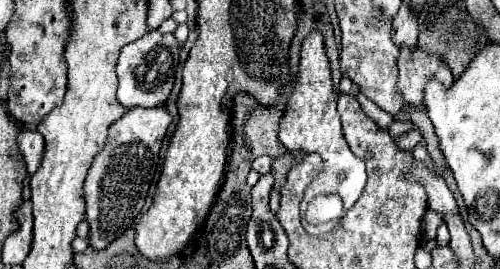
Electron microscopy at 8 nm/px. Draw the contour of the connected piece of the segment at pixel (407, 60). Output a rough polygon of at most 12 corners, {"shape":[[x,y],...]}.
{"shape":[[420,46],[402,48],[398,88],[404,102],[424,106],[430,78],[444,86],[452,70]]}

